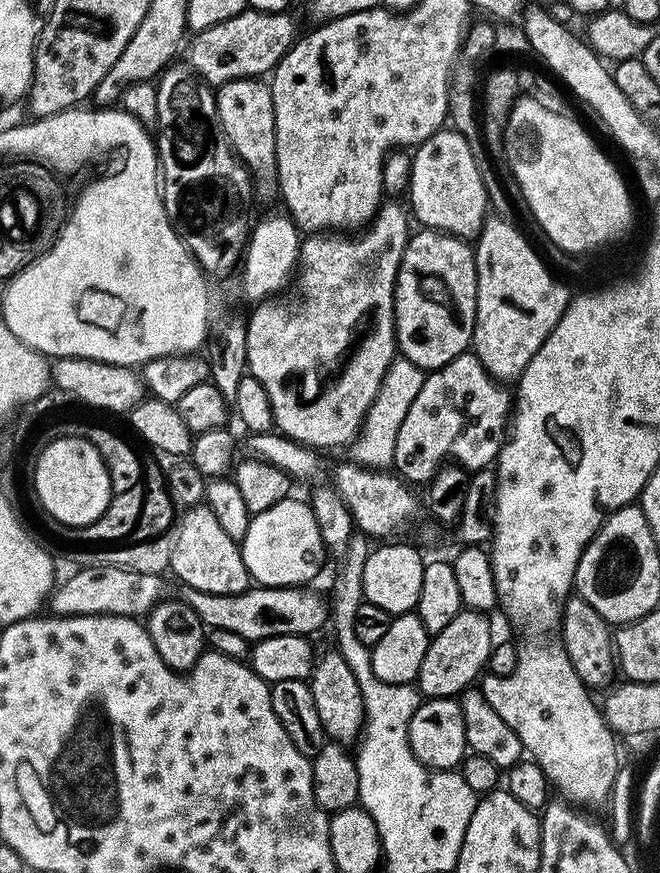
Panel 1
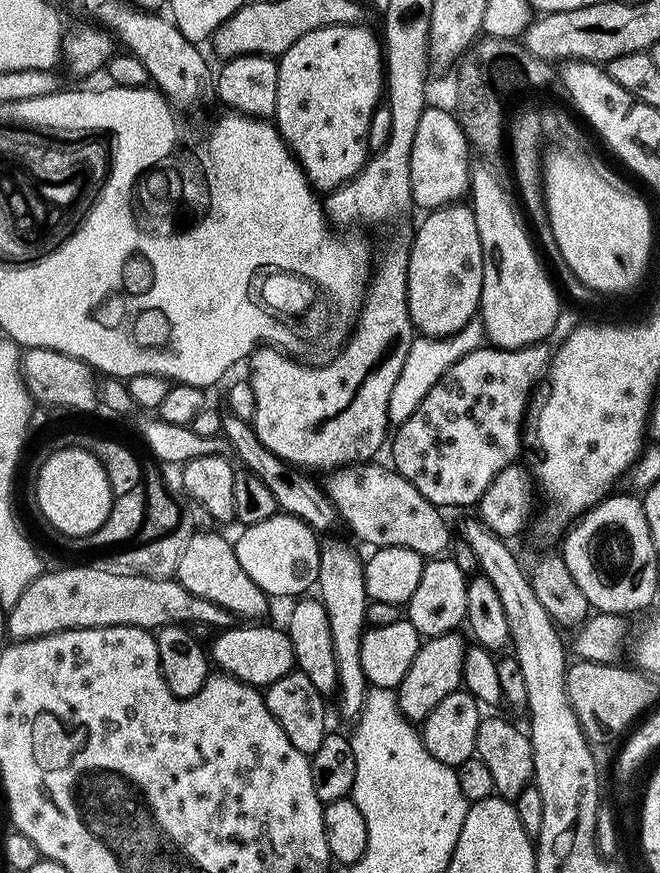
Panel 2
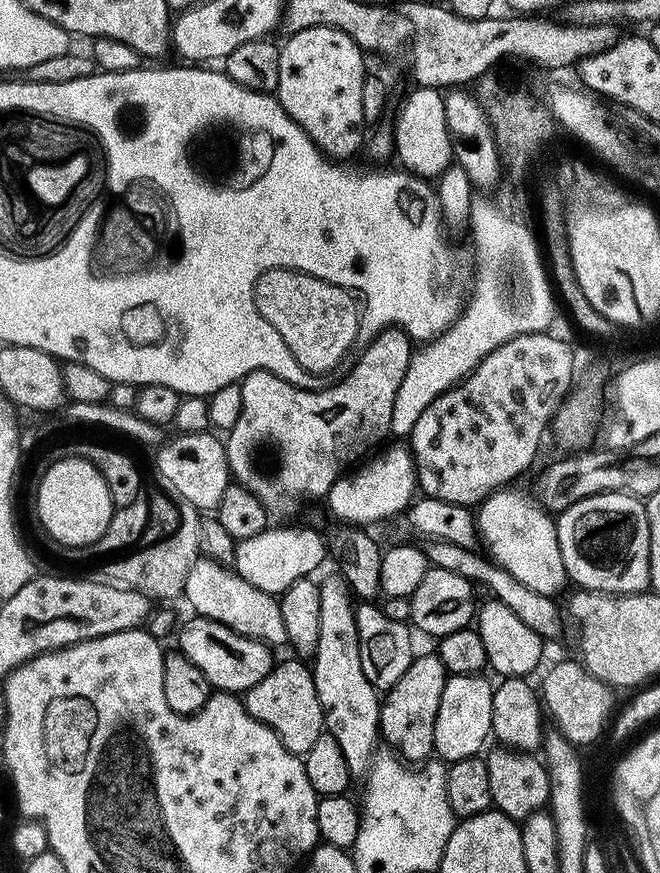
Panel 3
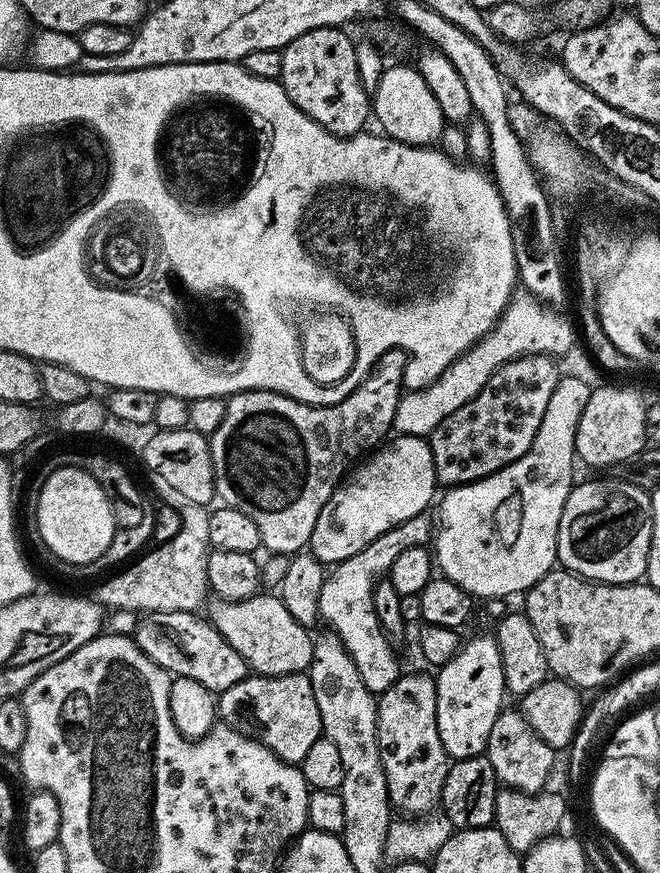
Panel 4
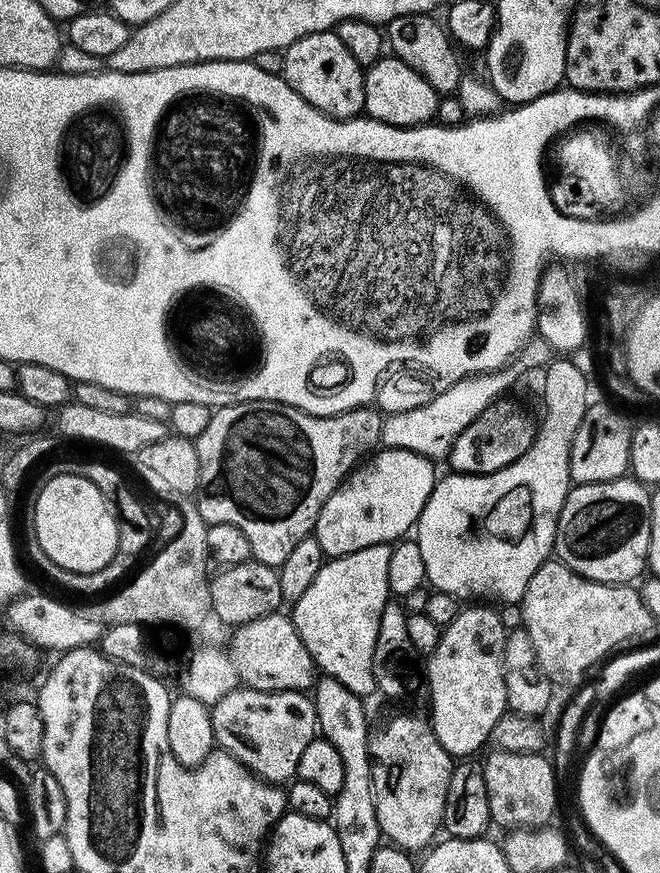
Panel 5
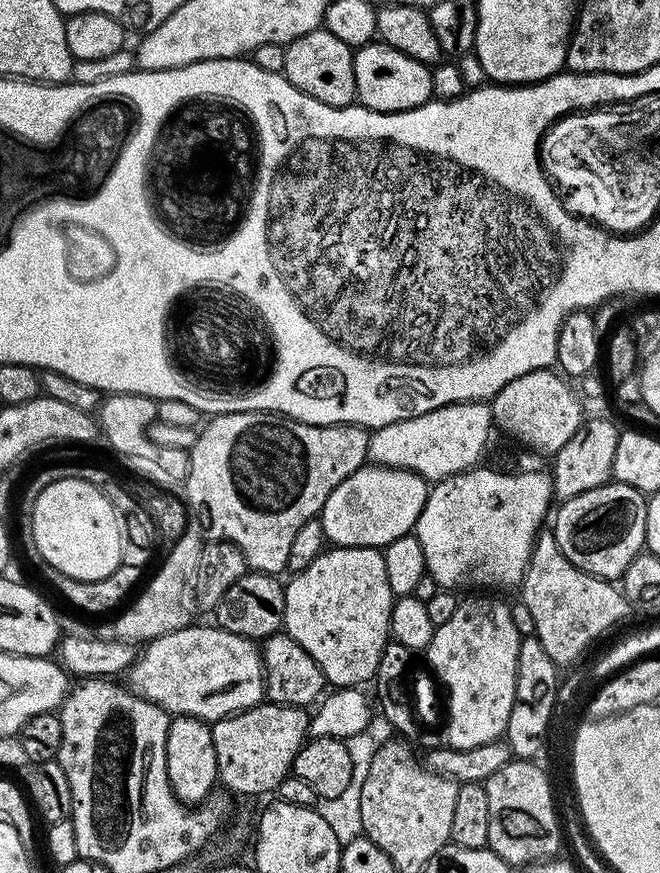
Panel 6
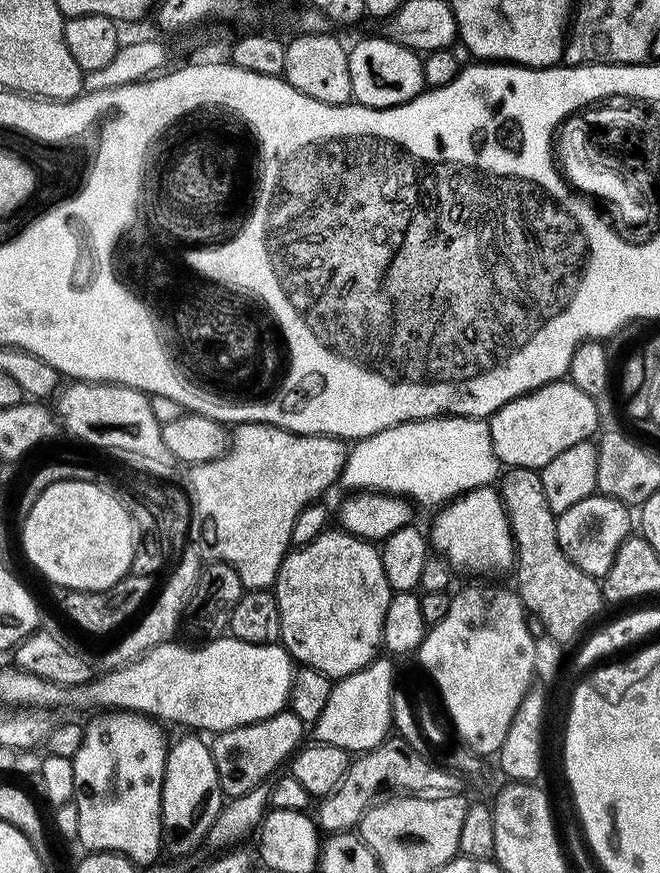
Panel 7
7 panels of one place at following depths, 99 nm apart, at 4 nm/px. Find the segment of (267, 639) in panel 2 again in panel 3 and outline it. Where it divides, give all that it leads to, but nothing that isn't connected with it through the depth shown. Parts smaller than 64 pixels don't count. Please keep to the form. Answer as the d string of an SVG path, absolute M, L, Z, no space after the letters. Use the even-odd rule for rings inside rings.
M193 615L192 620L186 619L179 625L178 637L180 644L178 650L202 674L206 674L206 682L218 692L230 692L233 694L247 694L266 674L270 674L274 667L272 660L273 649L269 645L263 644L260 640L255 640L249 636L238 634L230 630L222 622L214 622L205 616Z

